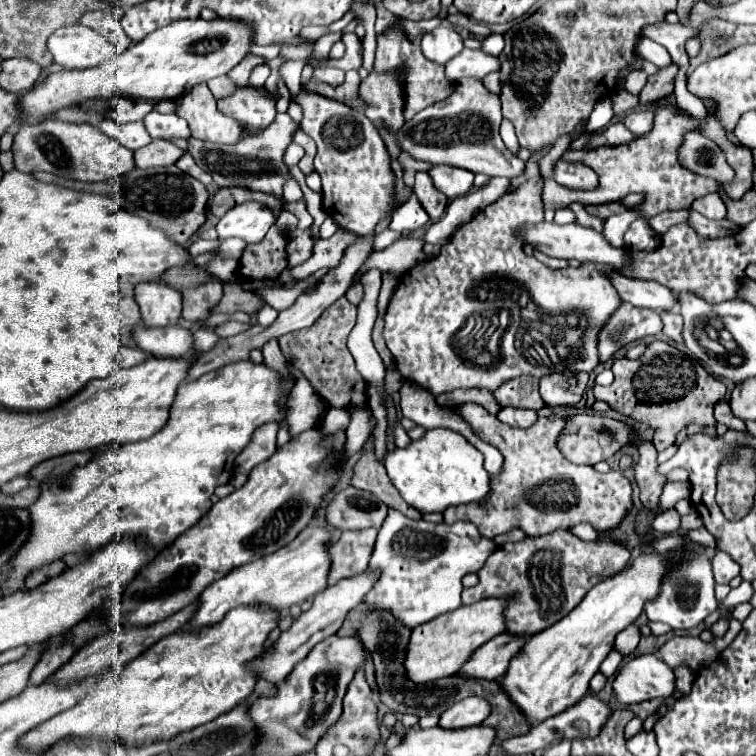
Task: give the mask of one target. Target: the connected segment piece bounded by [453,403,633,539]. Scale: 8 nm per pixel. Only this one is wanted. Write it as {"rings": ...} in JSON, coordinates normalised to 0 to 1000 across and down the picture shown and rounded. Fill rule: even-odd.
{"rings":[[[631,533],[602,536],[599,544],[623,562],[634,581],[657,591],[668,604],[665,628],[649,634],[649,652],[644,663],[618,668],[612,679],[612,687],[628,692],[639,710],[652,713],[679,697],[689,697],[697,708],[710,710],[737,700],[755,700],[766,692],[779,692],[792,708],[800,708],[819,697],[837,673],[835,639],[821,623],[792,626],[784,618],[758,615],[742,602],[734,586],[747,562],[745,552],[713,552],[697,567],[679,567],[663,560],[655,549],[647,549]]]}

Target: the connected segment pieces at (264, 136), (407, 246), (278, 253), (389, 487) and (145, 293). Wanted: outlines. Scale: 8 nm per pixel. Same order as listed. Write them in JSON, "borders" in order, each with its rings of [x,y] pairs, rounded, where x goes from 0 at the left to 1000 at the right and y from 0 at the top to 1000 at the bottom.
{"borders":[[[[369,149],[358,168],[348,171],[337,181],[321,181],[313,192],[287,192],[276,187],[250,184],[247,202],[255,205],[258,216],[269,226],[274,226],[290,247],[321,247],[329,253],[366,258],[366,247],[374,247],[377,239],[385,237],[382,221],[374,213],[374,202],[388,189],[388,173],[390,160],[382,155],[382,149]]],[[[565,295],[565,298],[544,306],[541,311],[530,313],[525,321],[520,321],[517,327],[507,329],[507,332],[491,332],[491,337],[485,340],[485,348],[475,356],[472,364],[483,361],[488,356],[501,356],[501,358],[530,364],[530,361],[541,358],[546,351],[557,348],[562,343],[557,335],[557,329],[562,324],[560,313],[570,298],[573,295]]],[[[358,303],[358,308],[351,311],[345,321],[324,329],[319,340],[316,364],[329,372],[364,369],[380,353],[377,321],[380,321],[380,311]]],[[[491,549],[491,575],[480,589],[480,602],[478,607],[470,612],[467,618],[467,631],[464,631],[464,642],[480,649],[493,652],[496,657],[501,657],[507,665],[528,673],[530,679],[536,679],[544,687],[554,687],[557,679],[549,676],[541,665],[533,665],[533,657],[528,655],[525,644],[512,634],[509,618],[496,607],[496,565],[499,565],[499,554]]],[[[187,374],[179,382],[192,433],[234,430],[239,422],[239,388],[221,374]]]]}

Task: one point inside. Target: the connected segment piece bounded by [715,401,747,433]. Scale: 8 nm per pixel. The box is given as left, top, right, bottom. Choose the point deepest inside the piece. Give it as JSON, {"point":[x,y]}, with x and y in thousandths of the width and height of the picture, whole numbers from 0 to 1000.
{"point":[956,548]}

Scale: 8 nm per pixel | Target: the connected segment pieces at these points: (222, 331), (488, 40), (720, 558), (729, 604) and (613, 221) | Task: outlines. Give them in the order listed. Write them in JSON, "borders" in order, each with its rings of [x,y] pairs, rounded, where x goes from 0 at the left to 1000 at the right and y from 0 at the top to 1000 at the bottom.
{"borders":[[[[300,425],[300,427],[292,427],[290,430],[290,435],[284,438],[287,443],[292,443],[292,446],[308,446],[308,443],[313,443],[313,440],[321,440],[321,438],[327,438],[332,430],[329,427],[316,427],[316,425]]],[[[649,44],[647,49],[642,49],[639,54],[639,67],[649,70],[649,73],[660,73],[665,67],[665,46]]],[[[948,729],[940,745],[943,745],[943,761],[948,771],[964,771],[972,761],[978,761],[978,747],[956,729]]],[[[981,769],[980,772],[963,784],[960,791],[952,798],[954,816],[964,819],[962,808],[963,806],[971,806],[976,799],[991,796],[997,779],[993,779],[993,771]]],[[[824,279],[821,284],[811,284],[800,292],[795,308],[806,321],[813,321],[813,327],[824,327],[824,306],[829,306],[832,295],[840,290],[843,290],[840,279]]]]}

